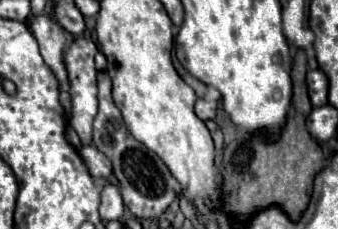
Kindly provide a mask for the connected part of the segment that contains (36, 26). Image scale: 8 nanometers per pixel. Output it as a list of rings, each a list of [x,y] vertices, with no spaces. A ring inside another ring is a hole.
[[[33,16],[29,24],[33,36],[39,42],[41,56],[45,64],[53,70],[53,74],[59,80],[59,100],[65,110],[65,120],[69,122],[69,112],[71,112],[71,96],[69,96],[69,76],[65,72],[65,32],[47,16]]]

